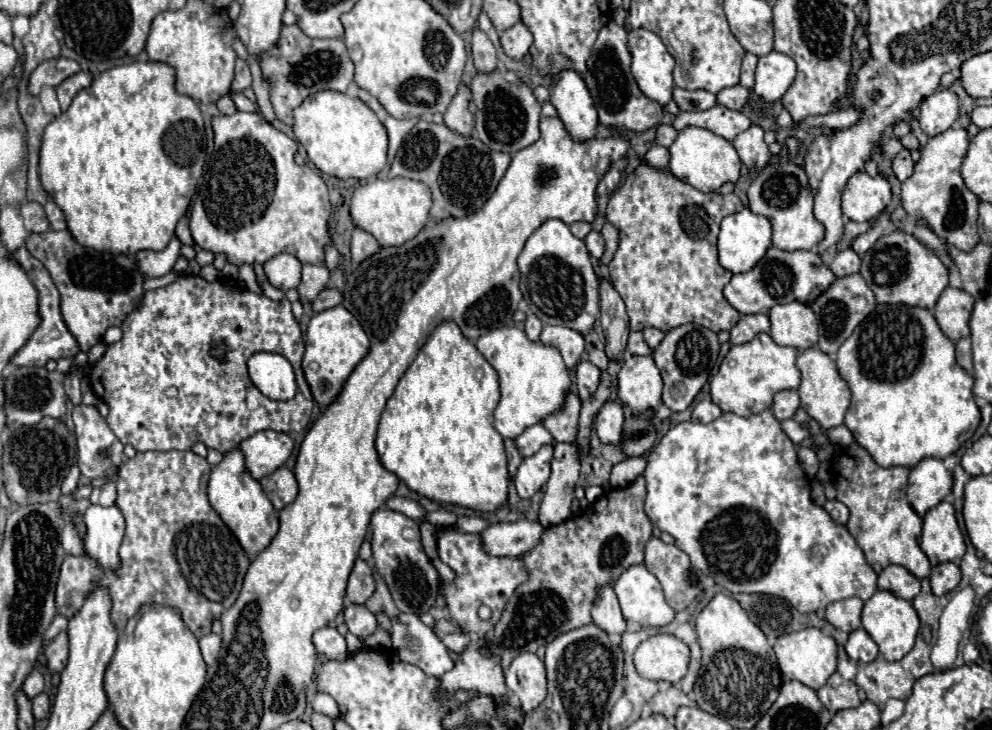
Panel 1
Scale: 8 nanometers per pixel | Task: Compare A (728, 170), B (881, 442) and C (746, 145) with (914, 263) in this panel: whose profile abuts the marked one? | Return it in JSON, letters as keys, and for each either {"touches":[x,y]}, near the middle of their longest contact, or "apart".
{"A":"apart","B":{"touches":[905,304]},"C":"apart"}

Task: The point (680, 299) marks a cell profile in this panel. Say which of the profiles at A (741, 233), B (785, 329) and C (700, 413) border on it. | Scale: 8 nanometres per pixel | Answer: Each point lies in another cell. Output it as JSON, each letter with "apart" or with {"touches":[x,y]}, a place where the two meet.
{"A":{"touches":[717,239]},"B":"apart","C":"apart"}

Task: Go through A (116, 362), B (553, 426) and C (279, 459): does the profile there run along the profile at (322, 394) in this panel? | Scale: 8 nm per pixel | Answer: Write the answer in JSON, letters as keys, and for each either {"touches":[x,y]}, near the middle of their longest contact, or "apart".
{"A":{"touches":[303,371]},"B":"apart","C":"apart"}

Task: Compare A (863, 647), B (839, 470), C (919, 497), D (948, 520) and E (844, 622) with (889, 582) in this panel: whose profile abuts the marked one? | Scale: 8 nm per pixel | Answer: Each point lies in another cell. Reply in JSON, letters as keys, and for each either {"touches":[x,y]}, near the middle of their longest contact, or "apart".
{"A":"apart","B":{"touches":[901,566]},"C":"apart","D":"apart","E":"apart"}

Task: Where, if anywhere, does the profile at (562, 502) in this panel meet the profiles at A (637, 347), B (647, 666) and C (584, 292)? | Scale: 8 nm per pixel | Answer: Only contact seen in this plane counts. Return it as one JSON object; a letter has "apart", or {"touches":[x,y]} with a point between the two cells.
{"A":"apart","B":"apart","C":"apart"}

